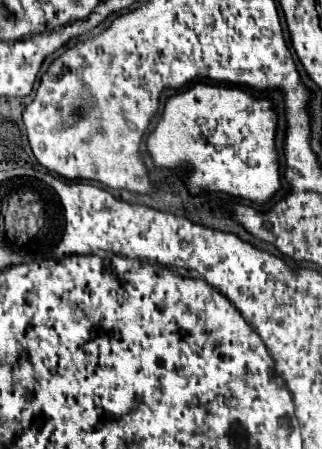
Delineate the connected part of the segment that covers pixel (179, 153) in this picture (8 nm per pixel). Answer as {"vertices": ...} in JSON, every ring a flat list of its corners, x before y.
{"vertices":[[196,83,190,89,176,93,166,101,162,119,158,121,156,129,150,133,146,147,156,167,176,169,176,171,188,167,186,185,192,195,198,195,202,191,224,191,232,197,264,203,280,189,274,135,276,135,276,113,268,99,256,99,238,87]]}

